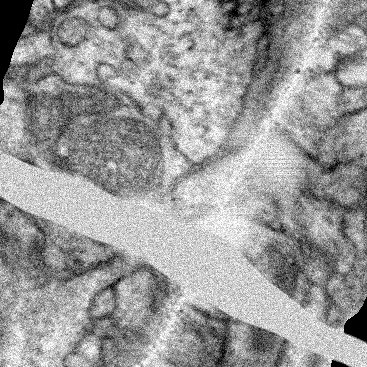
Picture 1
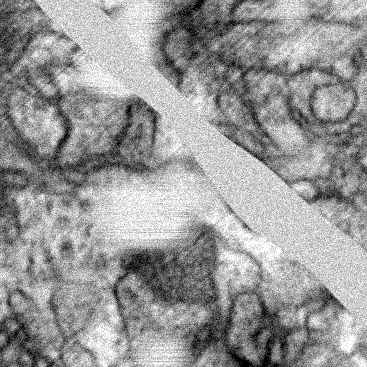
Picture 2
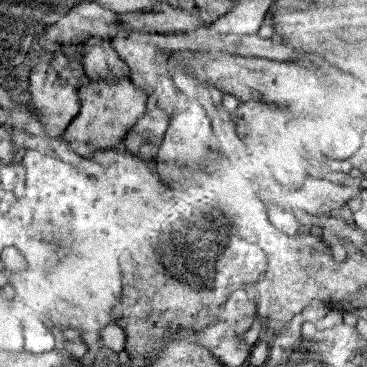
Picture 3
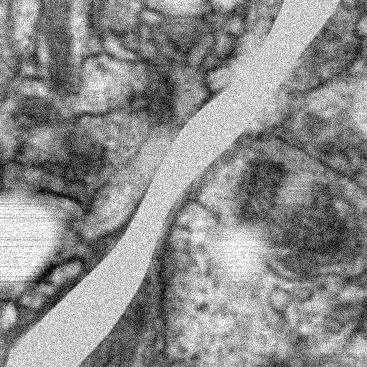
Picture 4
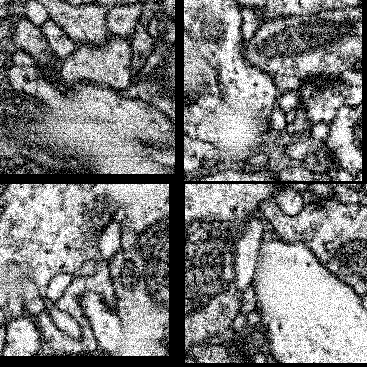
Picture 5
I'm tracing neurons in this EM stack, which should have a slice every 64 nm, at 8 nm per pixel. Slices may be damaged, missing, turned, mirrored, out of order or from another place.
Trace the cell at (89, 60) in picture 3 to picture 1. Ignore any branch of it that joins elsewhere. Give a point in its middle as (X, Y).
(355, 100)

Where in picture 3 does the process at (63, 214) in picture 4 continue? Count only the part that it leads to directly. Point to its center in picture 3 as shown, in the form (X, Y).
(109, 112)

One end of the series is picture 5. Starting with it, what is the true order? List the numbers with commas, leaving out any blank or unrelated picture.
5, 4, 1, 2, 3

